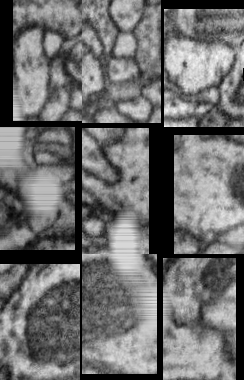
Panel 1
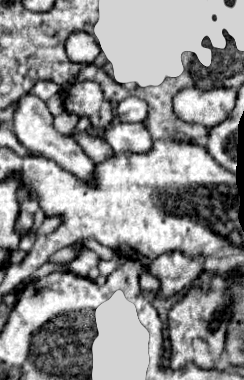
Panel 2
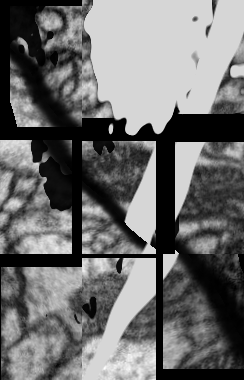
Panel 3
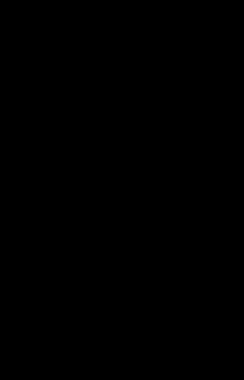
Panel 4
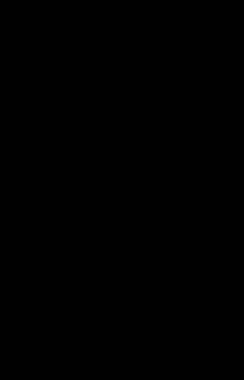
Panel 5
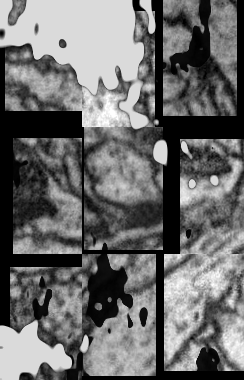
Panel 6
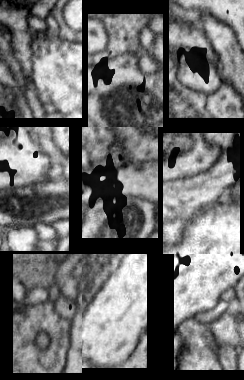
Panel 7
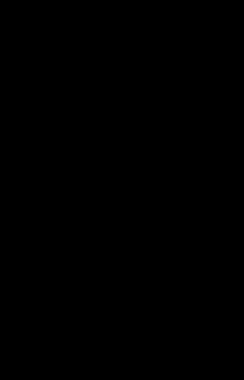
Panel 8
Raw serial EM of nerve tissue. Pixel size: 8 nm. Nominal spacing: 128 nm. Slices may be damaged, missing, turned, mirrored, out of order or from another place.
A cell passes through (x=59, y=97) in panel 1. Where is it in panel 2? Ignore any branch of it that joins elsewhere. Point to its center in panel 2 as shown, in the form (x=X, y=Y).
(x=65, y=123)

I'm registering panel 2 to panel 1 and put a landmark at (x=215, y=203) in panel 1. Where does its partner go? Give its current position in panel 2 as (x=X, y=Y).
(x=203, y=237)

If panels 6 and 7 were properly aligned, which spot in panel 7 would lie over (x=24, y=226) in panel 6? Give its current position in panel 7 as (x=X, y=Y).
(x=1, y=182)

